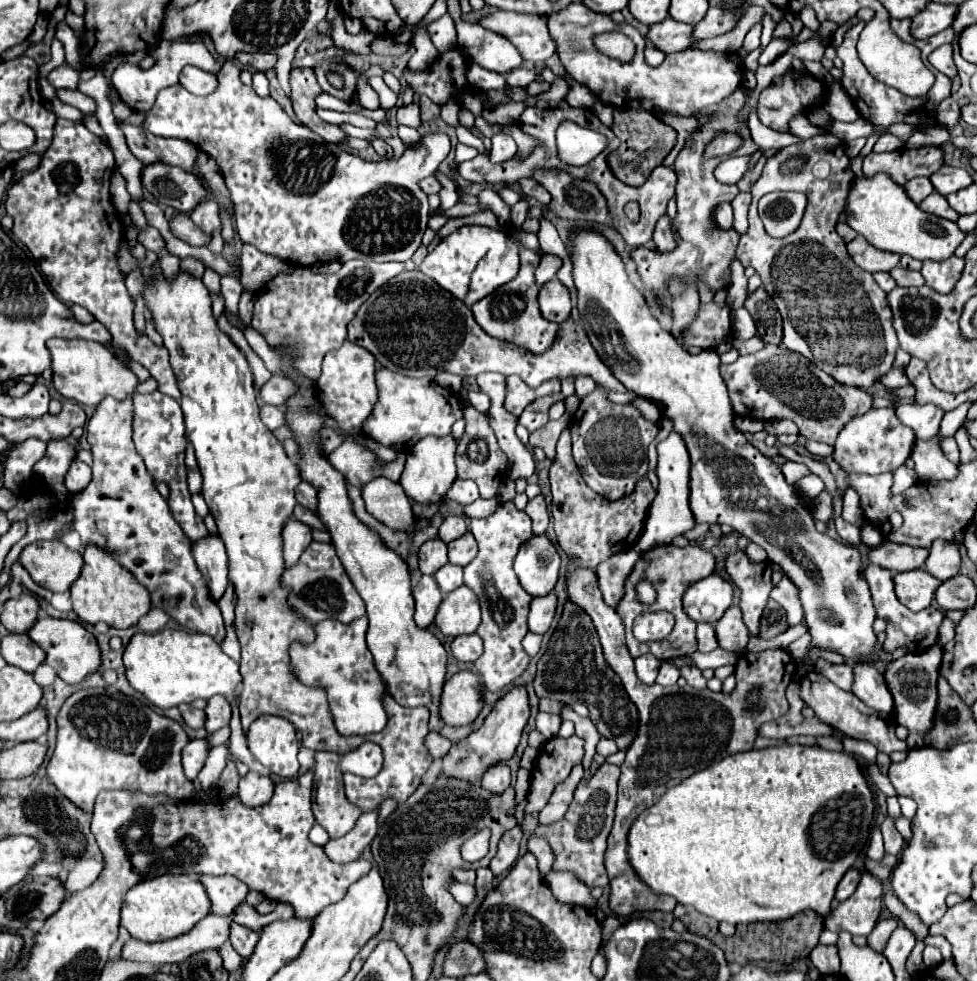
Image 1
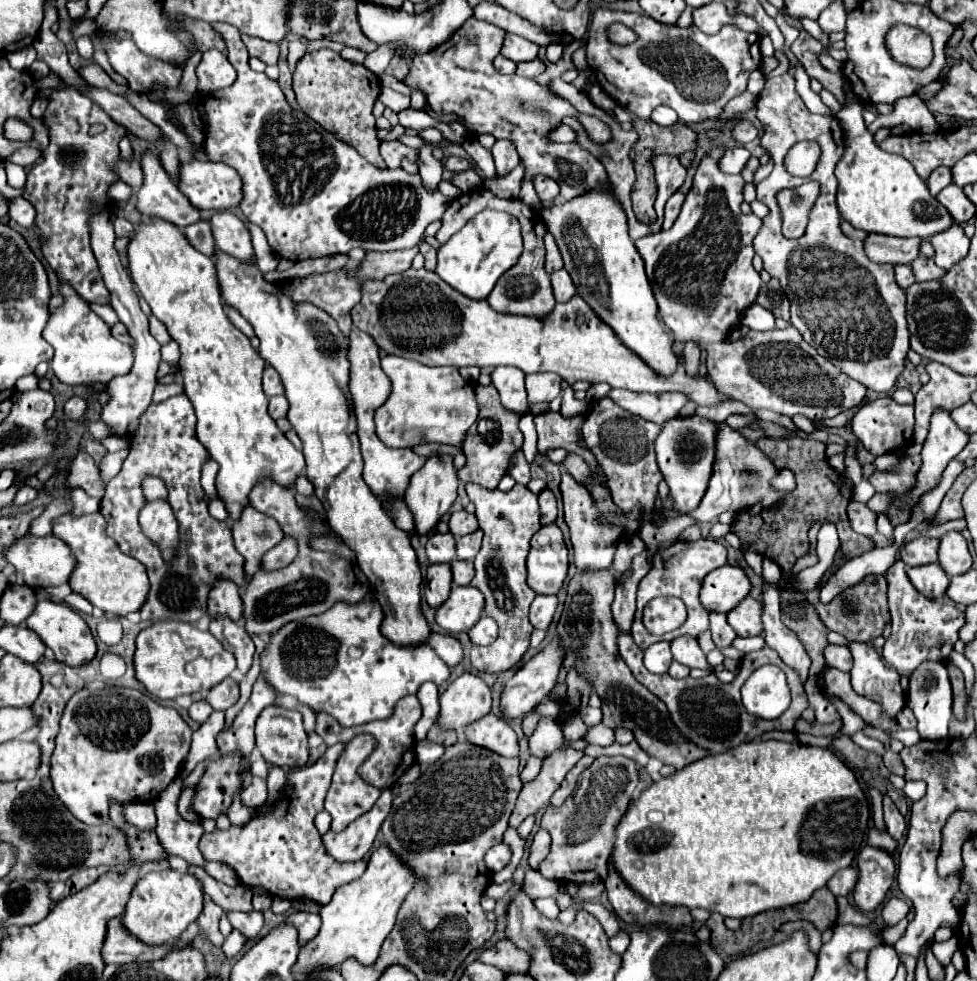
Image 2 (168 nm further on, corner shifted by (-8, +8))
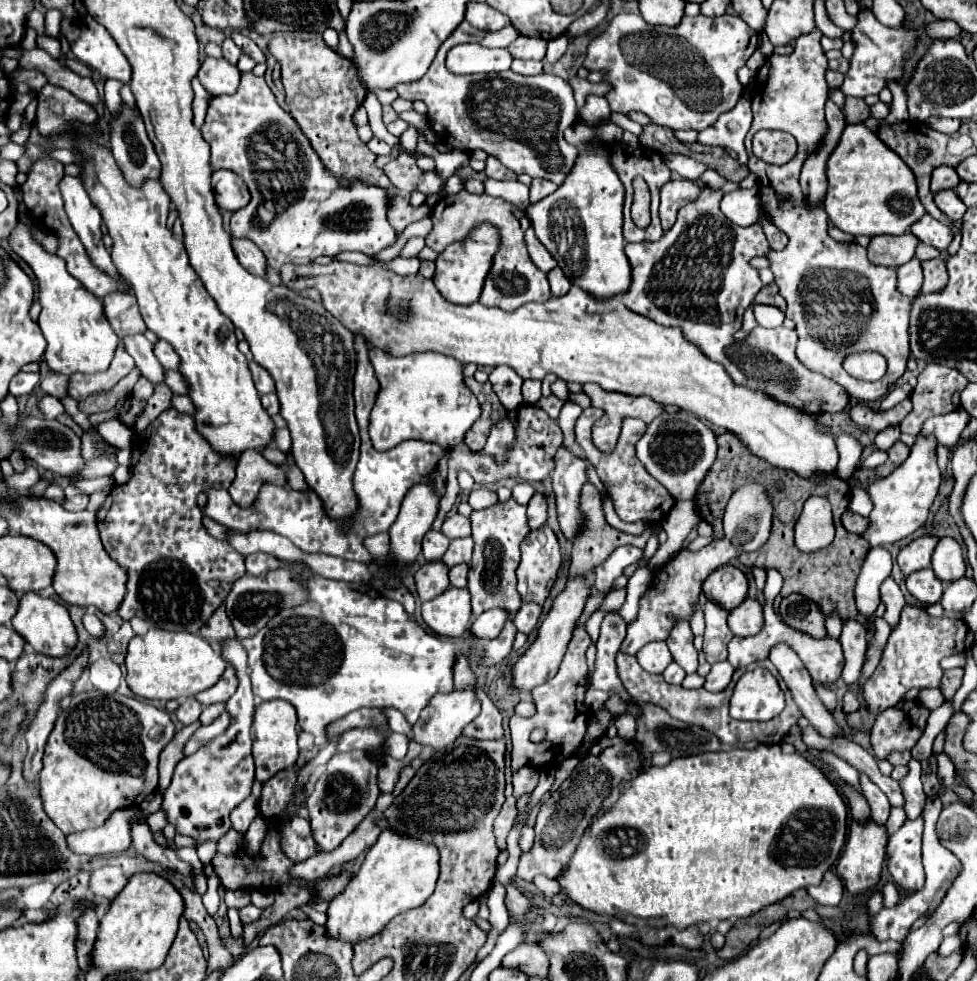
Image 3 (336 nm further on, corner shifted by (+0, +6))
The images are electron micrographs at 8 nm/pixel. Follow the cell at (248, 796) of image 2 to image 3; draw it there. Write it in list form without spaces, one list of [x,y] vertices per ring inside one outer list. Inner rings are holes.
[[[249,796],[247,800],[243,800],[243,804],[239,804],[239,808],[235,808],[235,812],[231,812],[233,828],[245,834],[255,816],[257,816],[257,800],[255,796]]]

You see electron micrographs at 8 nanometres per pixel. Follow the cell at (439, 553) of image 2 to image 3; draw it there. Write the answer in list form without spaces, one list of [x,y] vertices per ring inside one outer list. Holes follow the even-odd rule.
[[[429,530],[427,536],[423,538],[423,558],[427,562],[431,560],[441,560],[443,554],[447,552],[449,548],[449,538],[443,534],[443,532],[435,532],[435,530]]]

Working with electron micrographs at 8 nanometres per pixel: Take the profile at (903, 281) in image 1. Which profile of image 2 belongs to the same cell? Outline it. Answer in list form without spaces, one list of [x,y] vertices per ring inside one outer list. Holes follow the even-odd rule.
[[[915,258],[915,262],[911,262],[911,268],[913,268],[913,274],[915,274],[915,280],[937,280],[945,274],[945,270],[941,270],[939,266],[935,266],[935,262],[931,258]]]

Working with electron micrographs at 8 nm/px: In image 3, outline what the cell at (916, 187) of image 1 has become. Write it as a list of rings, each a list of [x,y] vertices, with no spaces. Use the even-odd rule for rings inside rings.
[[[939,166],[933,170],[933,178],[931,178],[931,190],[933,194],[947,190],[947,188],[957,188],[959,186],[959,174],[955,172],[955,168],[951,166]]]

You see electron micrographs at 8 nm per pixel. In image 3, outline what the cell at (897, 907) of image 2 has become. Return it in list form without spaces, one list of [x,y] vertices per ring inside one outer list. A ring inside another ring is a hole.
[[[885,884],[881,890],[883,890],[883,904],[887,908],[893,908],[899,902],[899,898],[901,898],[899,888],[895,884]]]

